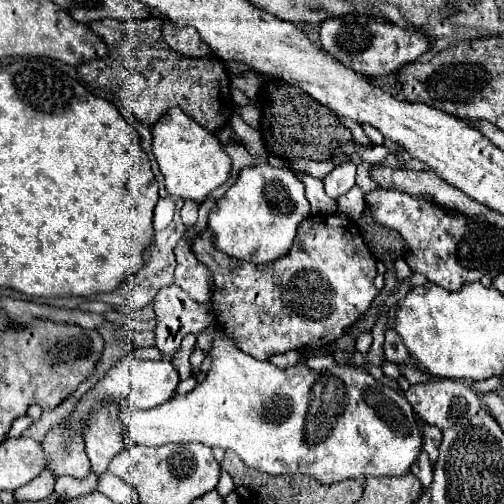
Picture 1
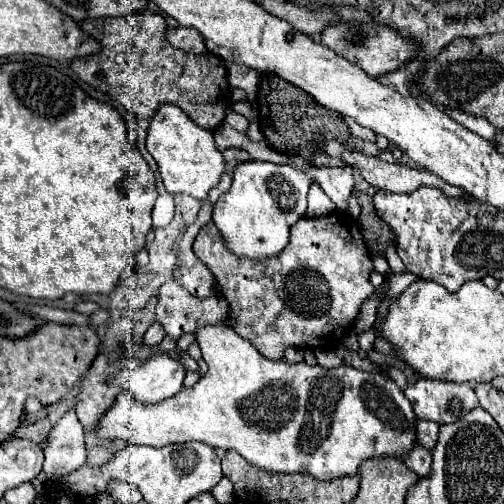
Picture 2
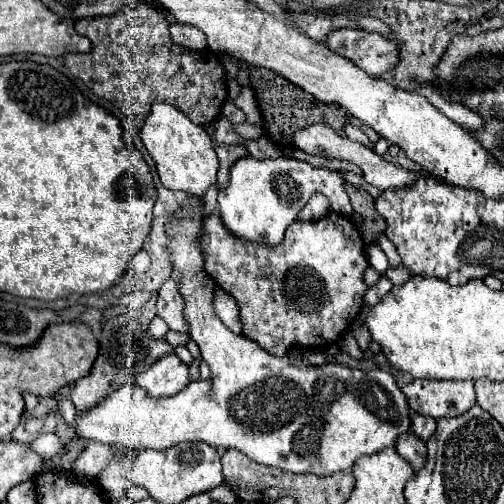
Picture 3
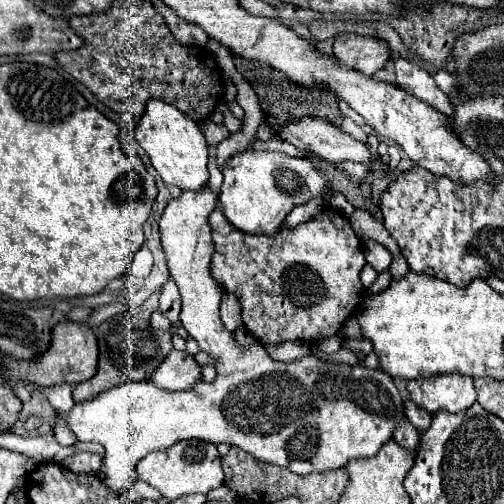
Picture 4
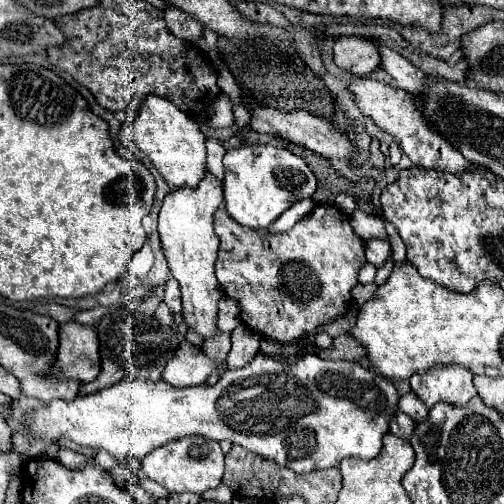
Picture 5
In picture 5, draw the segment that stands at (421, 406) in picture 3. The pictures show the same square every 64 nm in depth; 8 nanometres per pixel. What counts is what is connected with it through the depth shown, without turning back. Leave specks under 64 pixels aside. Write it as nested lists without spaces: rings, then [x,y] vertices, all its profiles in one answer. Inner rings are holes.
[[[460,366],[434,368],[432,372],[412,376],[410,388],[428,408],[434,408],[438,402],[466,406],[476,396],[472,378],[474,374]]]

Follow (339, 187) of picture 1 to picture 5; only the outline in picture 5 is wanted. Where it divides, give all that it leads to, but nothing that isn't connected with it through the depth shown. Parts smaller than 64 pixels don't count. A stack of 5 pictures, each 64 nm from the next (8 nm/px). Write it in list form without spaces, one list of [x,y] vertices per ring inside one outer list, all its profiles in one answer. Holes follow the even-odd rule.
[[[242,144],[224,156],[224,204],[230,218],[246,228],[266,230],[282,212],[316,192],[316,176],[308,164],[284,148]],[[344,193],[338,194],[335,198],[334,205],[338,209],[342,210],[342,212],[346,212],[346,214],[352,214],[352,212],[354,212],[354,208],[356,208],[356,202]]]

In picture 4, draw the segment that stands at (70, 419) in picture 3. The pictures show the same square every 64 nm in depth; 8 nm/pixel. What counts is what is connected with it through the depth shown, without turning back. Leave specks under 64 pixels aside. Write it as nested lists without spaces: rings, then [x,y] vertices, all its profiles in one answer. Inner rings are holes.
[[[60,384],[60,386],[54,386],[54,388],[42,388],[42,392],[48,396],[52,406],[56,410],[60,410],[60,414],[68,414],[74,408],[70,384]]]

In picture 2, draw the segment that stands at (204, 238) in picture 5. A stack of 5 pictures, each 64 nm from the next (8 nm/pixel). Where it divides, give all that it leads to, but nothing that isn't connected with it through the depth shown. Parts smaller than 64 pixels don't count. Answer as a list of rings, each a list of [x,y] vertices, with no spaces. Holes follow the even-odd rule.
[[[226,324],[204,326],[194,336],[202,348],[202,358],[208,364],[206,376],[202,376],[194,388],[180,390],[176,396],[162,400],[160,404],[146,406],[136,402],[132,392],[122,392],[118,402],[100,420],[100,436],[122,438],[128,444],[148,444],[154,448],[196,440],[212,448],[236,450],[248,460],[248,464],[268,472],[302,472],[318,480],[356,476],[366,460],[396,458],[404,462],[408,452],[418,444],[412,404],[396,382],[386,376],[356,370],[352,366],[326,370],[320,366],[308,366],[306,362],[272,362],[260,356],[252,344],[240,338]]]

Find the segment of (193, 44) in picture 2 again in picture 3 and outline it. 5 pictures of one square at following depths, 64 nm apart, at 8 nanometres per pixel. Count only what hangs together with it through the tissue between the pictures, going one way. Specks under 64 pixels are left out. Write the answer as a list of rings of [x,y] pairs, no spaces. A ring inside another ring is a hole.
[[[172,24],[169,27],[170,36],[178,46],[184,46],[192,52],[200,52],[206,48],[206,36],[192,26],[184,26],[184,24]]]

